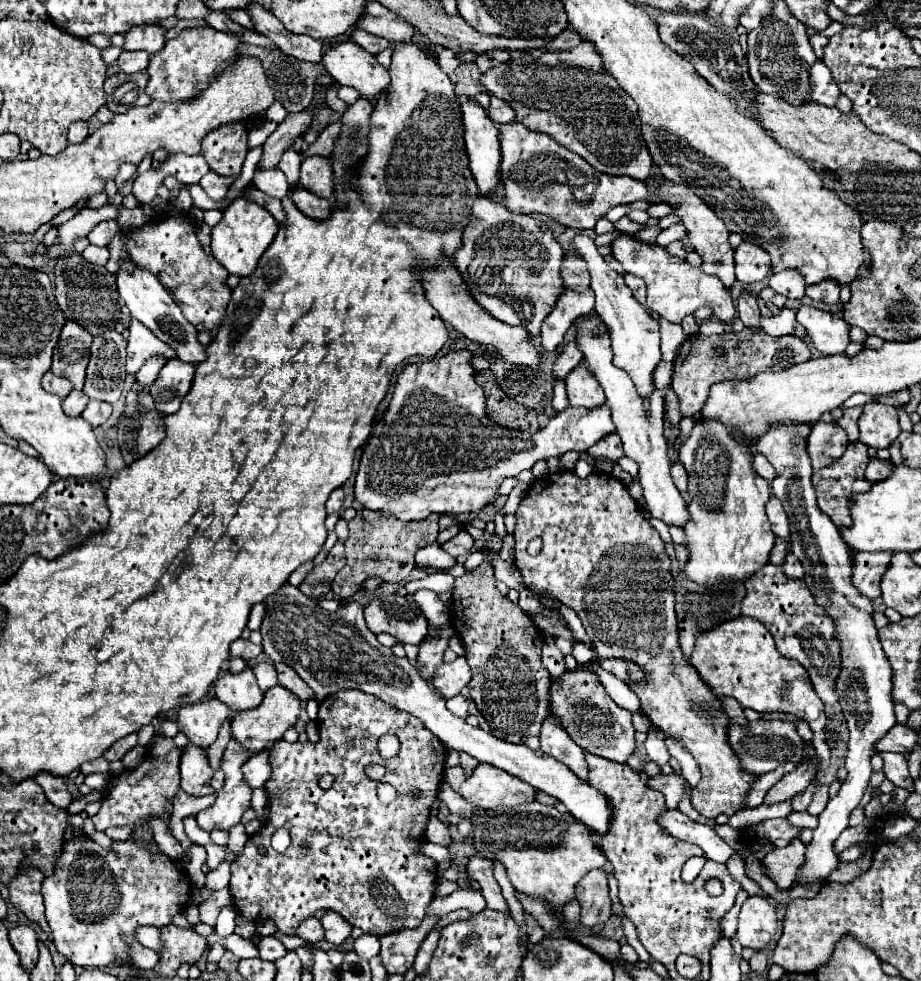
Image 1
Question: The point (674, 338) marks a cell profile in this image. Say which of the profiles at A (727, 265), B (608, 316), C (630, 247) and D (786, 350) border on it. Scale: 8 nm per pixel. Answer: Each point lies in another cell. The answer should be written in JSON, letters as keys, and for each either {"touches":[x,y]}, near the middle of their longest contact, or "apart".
{"A":"apart","B":{"touches":[660,339]},"C":{"touches":[669,320]},"D":{"touches":[678,349]}}

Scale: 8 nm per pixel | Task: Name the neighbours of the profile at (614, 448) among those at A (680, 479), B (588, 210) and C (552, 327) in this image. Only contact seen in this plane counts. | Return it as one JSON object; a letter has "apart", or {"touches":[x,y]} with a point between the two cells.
{"A":"apart","B":"apart","C":"apart"}

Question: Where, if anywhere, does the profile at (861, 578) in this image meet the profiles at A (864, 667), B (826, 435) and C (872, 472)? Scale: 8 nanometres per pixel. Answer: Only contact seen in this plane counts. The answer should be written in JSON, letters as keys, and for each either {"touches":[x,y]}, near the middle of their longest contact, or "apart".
{"A":{"touches":[853,584]},"B":"apart","C":"apart"}

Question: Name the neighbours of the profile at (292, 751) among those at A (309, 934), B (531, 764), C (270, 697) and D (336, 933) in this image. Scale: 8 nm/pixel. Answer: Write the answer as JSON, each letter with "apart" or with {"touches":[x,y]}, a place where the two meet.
{"A":{"touches":[301,922]},"B":{"touches":[393,707]},"C":{"touches":[273,743]},"D":{"touches":[341,916]}}

